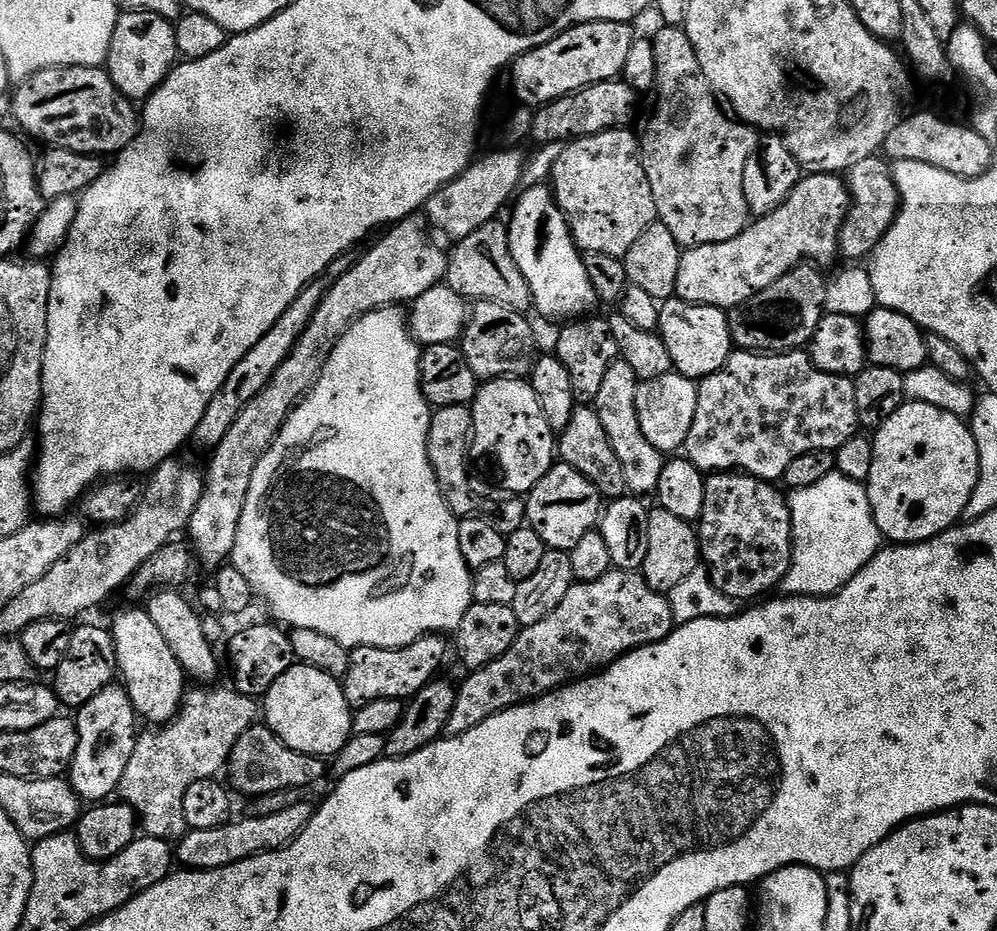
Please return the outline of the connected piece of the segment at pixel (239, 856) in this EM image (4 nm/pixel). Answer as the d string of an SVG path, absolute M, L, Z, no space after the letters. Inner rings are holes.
M301 802L298 806L290 806L278 814L270 814L270 818L241 818L211 828L210 830L191 829L184 833L174 848L174 856L180 860L185 869L207 870L209 868L225 868L234 862L248 860L252 856L261 856L264 852L277 852L279 848L292 844L306 830L312 821L313 805Z

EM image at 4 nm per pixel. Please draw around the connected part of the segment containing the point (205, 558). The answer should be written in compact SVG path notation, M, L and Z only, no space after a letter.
M409 218L391 225L381 235L385 236L361 260L357 259L342 278L329 283L328 293L322 298L318 310L314 310L314 318L310 318L308 328L302 338L298 338L294 350L290 350L286 360L278 370L274 370L274 376L266 386L262 386L258 398L250 398L246 410L242 410L234 426L230 426L230 434L226 434L211 453L212 461L204 476L202 498L198 506L194 506L194 514L186 529L187 535L192 535L190 548L199 567L201 564L204 568L216 570L231 557L254 470L268 447L276 441L276 435L288 421L289 414L315 384L324 365L329 363L330 350L337 347L344 331L356 320L380 308L411 305L413 300L447 277L449 253L428 241L425 225L421 224L416 218Z

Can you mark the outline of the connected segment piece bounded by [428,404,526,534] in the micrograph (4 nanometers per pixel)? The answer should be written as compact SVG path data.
M469 405L446 406L433 411L430 430L428 431L428 458L436 480L440 483L440 490L444 493L444 503L452 509L453 513L460 518L484 518L493 521L496 528L505 534L517 532L526 524L526 504L520 498L504 498L501 504L495 504L488 496L479 496L472 489L472 480L468 477L468 448L470 452L470 433L472 430L472 410Z

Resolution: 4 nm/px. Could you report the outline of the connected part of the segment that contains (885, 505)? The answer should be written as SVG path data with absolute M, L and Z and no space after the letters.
M905 402L875 429L872 465L866 487L876 525L880 527L880 535L887 539L889 536L893 545L918 544L947 532L963 517L960 515L964 511L969 511L971 495L978 485L978 478L979 456L969 425L953 412L921 402Z

